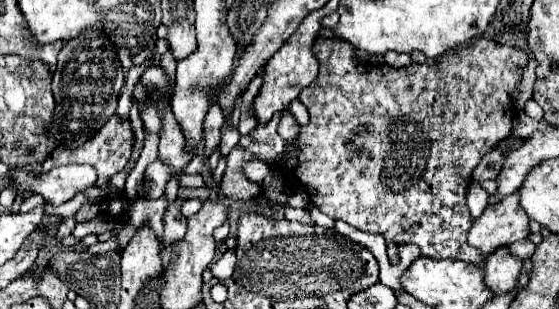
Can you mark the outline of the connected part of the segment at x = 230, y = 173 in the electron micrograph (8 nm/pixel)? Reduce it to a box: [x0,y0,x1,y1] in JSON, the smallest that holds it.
[220,145,262,201]

